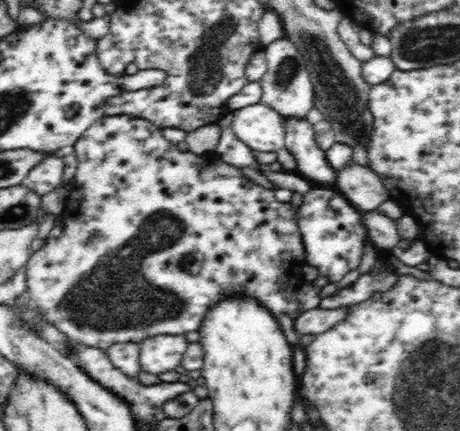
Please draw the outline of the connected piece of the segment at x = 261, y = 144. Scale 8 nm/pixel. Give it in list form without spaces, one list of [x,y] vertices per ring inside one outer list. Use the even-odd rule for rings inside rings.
[[[261,102],[234,111],[229,121],[237,139],[252,151],[277,153],[285,147],[285,120]]]

